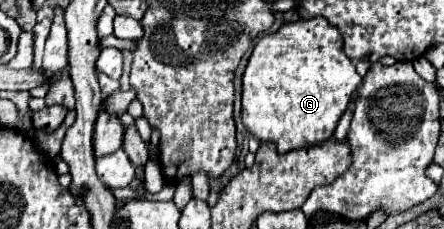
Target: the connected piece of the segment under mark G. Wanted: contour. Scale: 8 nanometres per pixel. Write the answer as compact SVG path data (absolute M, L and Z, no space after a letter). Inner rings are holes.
M314 17L308 21L284 23L276 33L262 37L248 59L242 77L242 123L258 141L274 143L280 155L292 149L320 145L332 137L360 83L362 77L342 51L342 35L326 19Z

